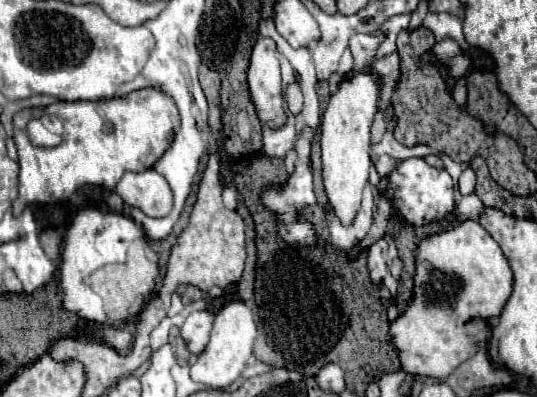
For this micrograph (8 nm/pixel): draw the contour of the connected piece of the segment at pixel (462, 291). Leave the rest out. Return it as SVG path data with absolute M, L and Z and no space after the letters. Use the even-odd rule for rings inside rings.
M463 221L455 229L421 241L417 251L415 297L407 311L391 323L391 341L399 349L403 371L411 375L445 379L453 369L477 351L477 335L487 329L487 319L497 317L513 289L513 271L495 239L477 223ZM435 273L457 281L453 303L445 309L427 295L425 287Z

